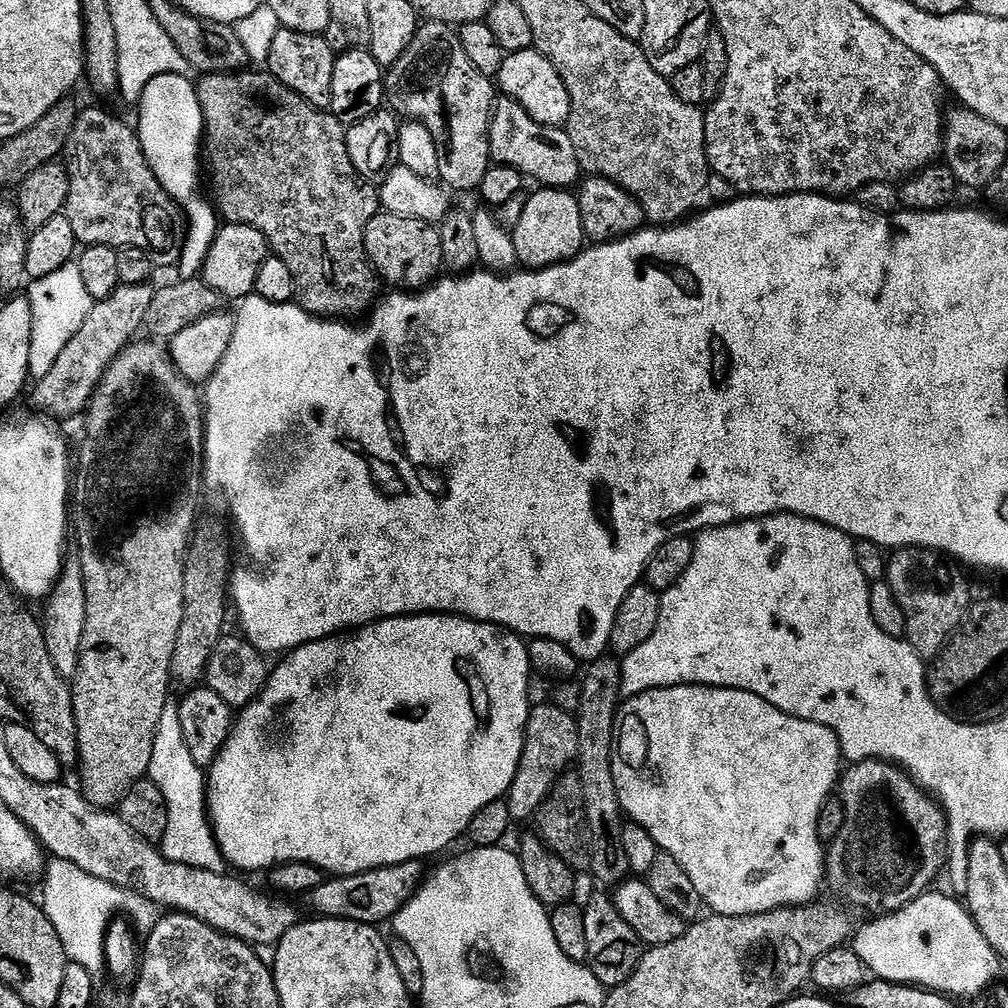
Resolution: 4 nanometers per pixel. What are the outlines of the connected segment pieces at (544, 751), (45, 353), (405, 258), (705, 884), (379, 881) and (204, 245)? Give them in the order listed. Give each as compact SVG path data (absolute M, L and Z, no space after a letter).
M540 704L528 714L528 729L524 735L522 758L514 782L506 797L513 821L528 820L539 813L556 788L560 777L577 763L580 754L580 726L575 715L556 704Z
M78 262L67 264L61 270L33 281L28 297L32 302L36 320L29 375L37 380L45 377L54 368L54 363L65 350L67 343L85 324L94 303L94 297L86 286L83 270Z
M381 211L368 223L364 248L368 251L368 259L387 283L389 280L390 283L396 284L392 286L403 286L408 290L423 290L429 287L441 275L440 268L445 267L439 227L430 221L406 217L398 213Z
M679 684L673 688L655 688L644 692L631 697L623 705L622 719L618 724L618 759L614 767L620 807L627 819L645 827L659 847L685 868L699 899L704 899L718 916L753 916L759 912L772 912L775 908L808 904L821 895L826 884L826 844L820 841L822 817L825 813L824 804L833 795L841 779L840 764L840 739L831 728L786 714L753 692L737 688L707 688L705 684Z
M411 860L385 868L375 868L359 872L353 876L332 876L325 878L321 884L307 893L306 900L312 903L313 913L334 920L353 920L359 924L374 924L377 926L391 921L406 906L416 889L425 879L426 866L424 860Z
M166 73L154 78L144 90L144 94L138 103L140 109L139 135L142 143L151 159L157 175L160 177L164 188L177 204L180 205L186 217L186 239L184 250L180 253L178 268L181 268L183 275L188 278L195 277L204 267L208 255L212 250L212 244L216 241L218 233L218 212L211 203L204 201L200 193L200 156L202 160L202 141L206 136L206 123L204 121L204 108L200 105L200 93L195 83L191 84L187 75L178 73Z

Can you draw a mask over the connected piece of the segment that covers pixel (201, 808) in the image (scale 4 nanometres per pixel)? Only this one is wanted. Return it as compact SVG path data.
M169 700L164 707L147 777L159 787L168 803L167 830L160 839L163 856L170 861L200 868L221 869L226 861L211 825L208 778L205 769L194 758L193 751L186 746L177 701Z

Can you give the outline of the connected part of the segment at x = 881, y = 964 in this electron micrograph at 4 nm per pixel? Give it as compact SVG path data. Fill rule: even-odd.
M935 890L912 900L896 912L869 919L864 926L861 932L859 929L855 933L854 947L875 979L923 986L957 998L956 996L976 996L979 992L986 991L1000 976L1002 959L983 936L982 930L973 920L973 914L960 900L951 900Z

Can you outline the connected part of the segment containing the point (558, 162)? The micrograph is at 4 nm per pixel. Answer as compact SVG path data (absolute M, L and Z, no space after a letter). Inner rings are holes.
M515 98L497 99L489 142L492 146L493 161L514 166L524 173L525 177L532 179L533 176L534 179L541 180L541 185L568 190L573 187L572 183L575 185L581 179L582 152L573 140L571 131L563 127L550 128L547 124L538 123Z

